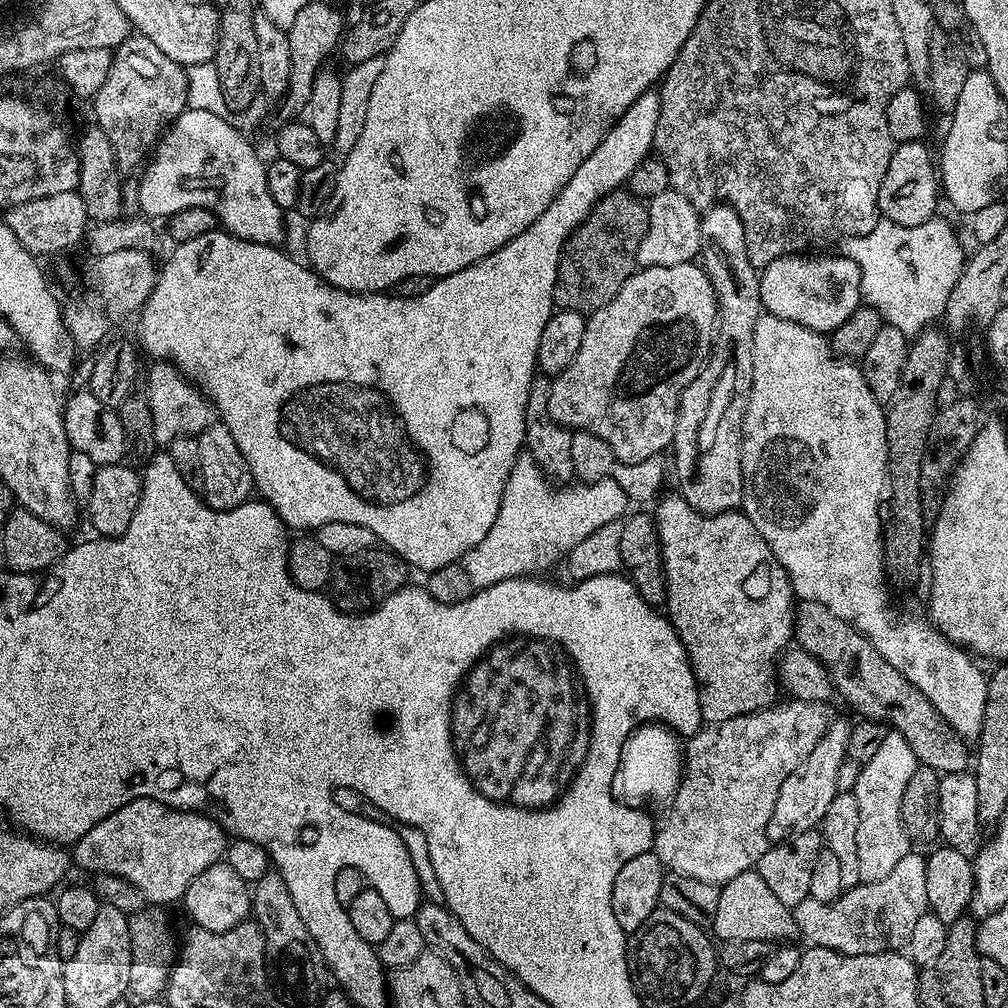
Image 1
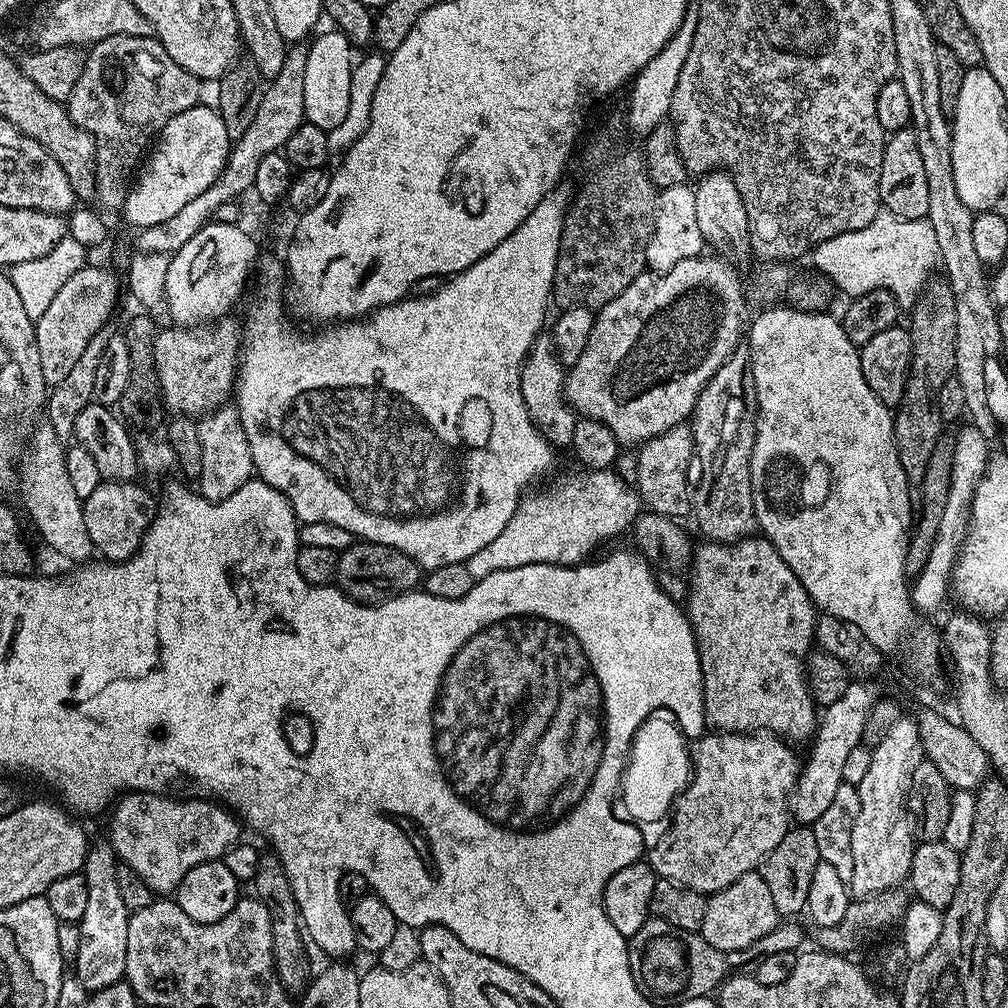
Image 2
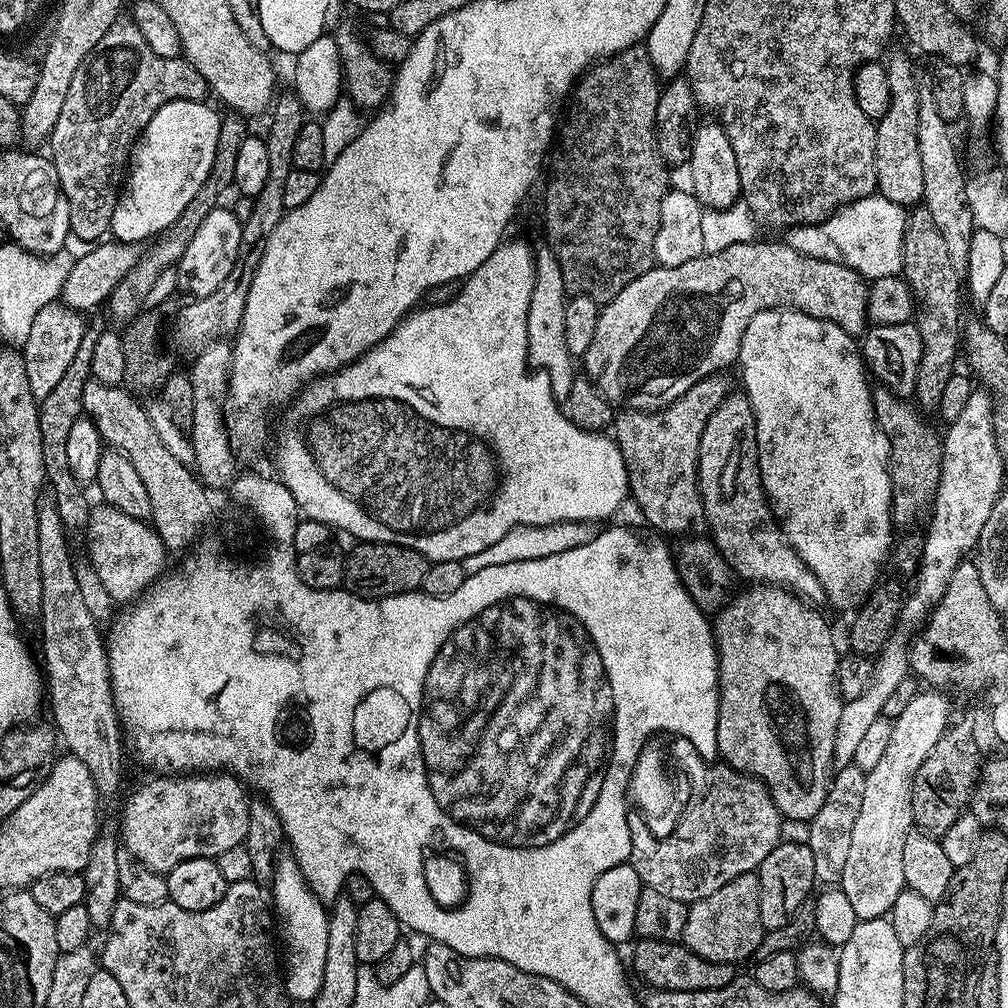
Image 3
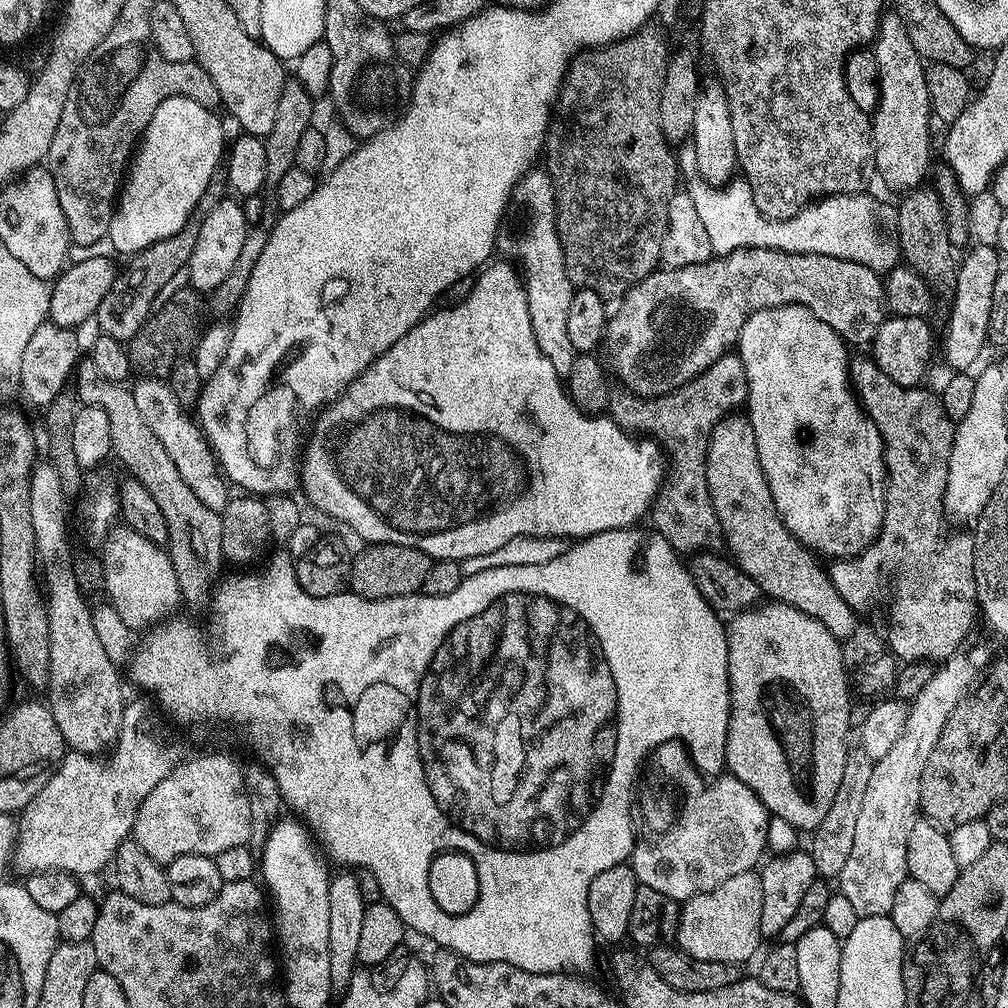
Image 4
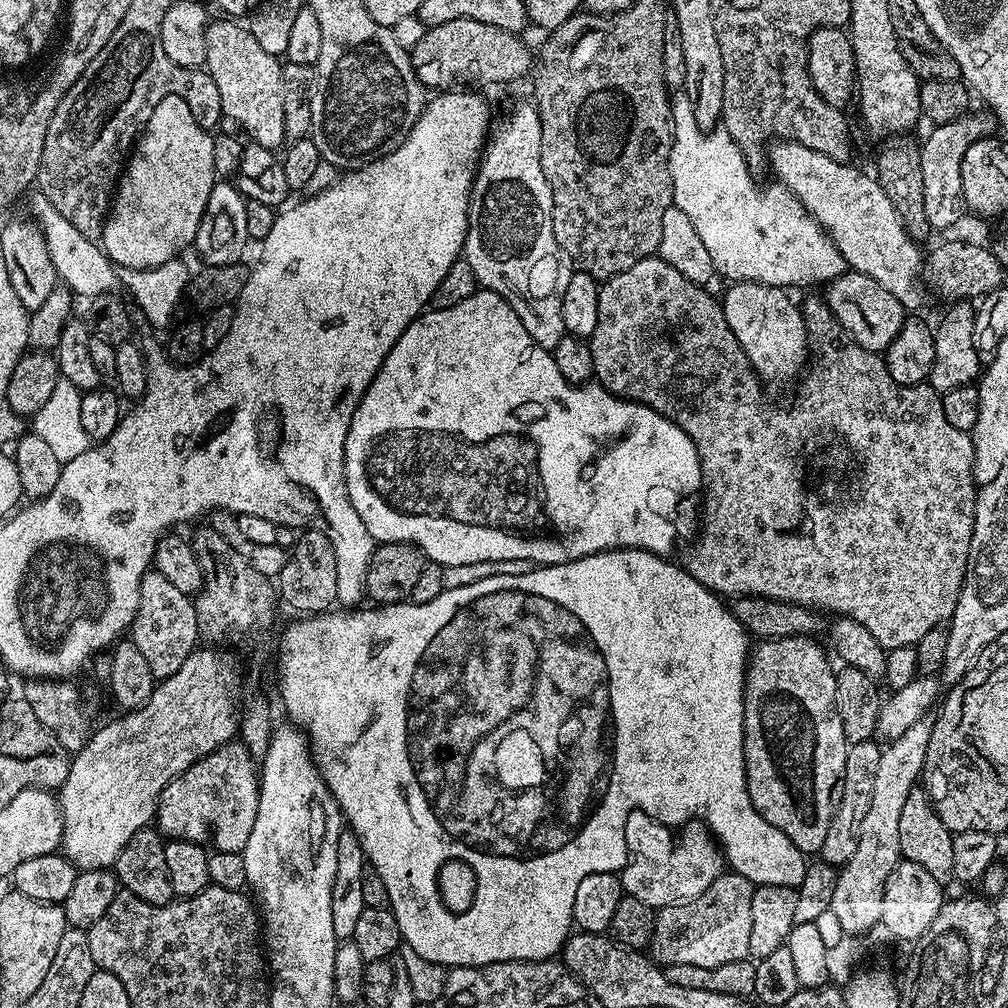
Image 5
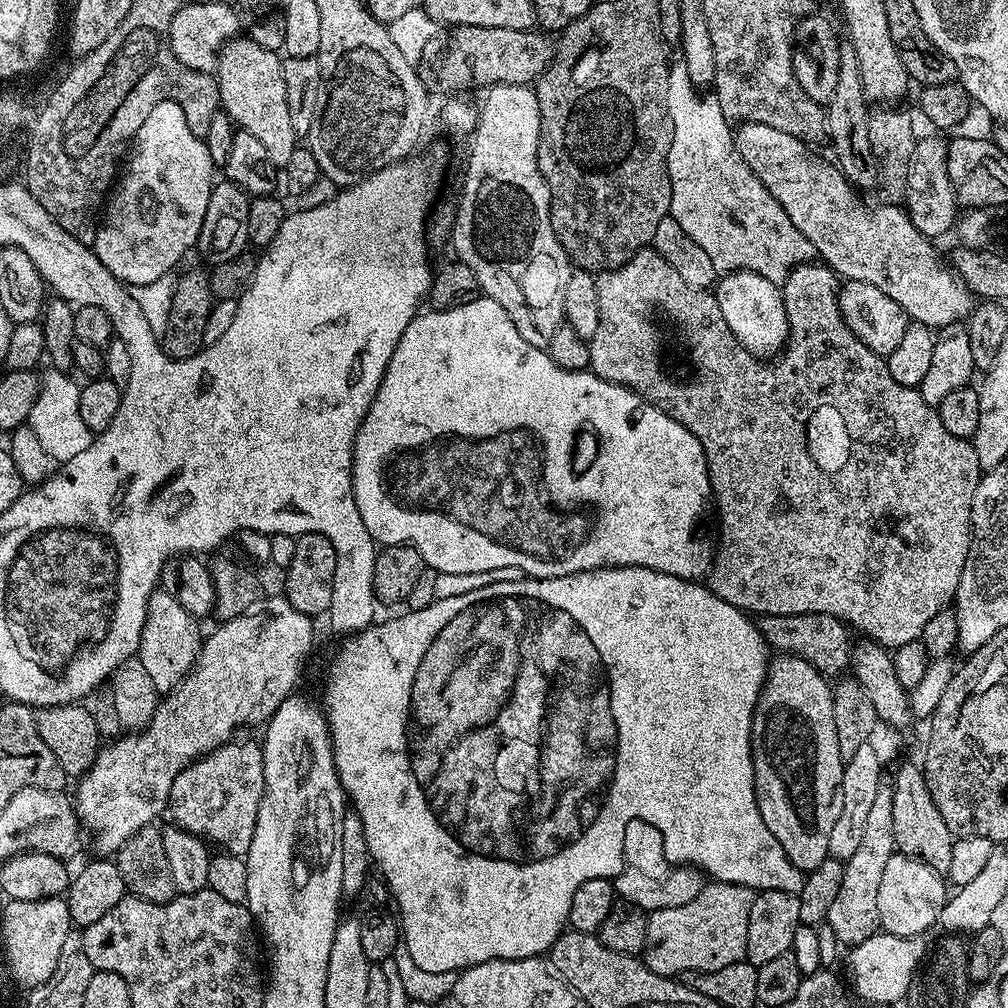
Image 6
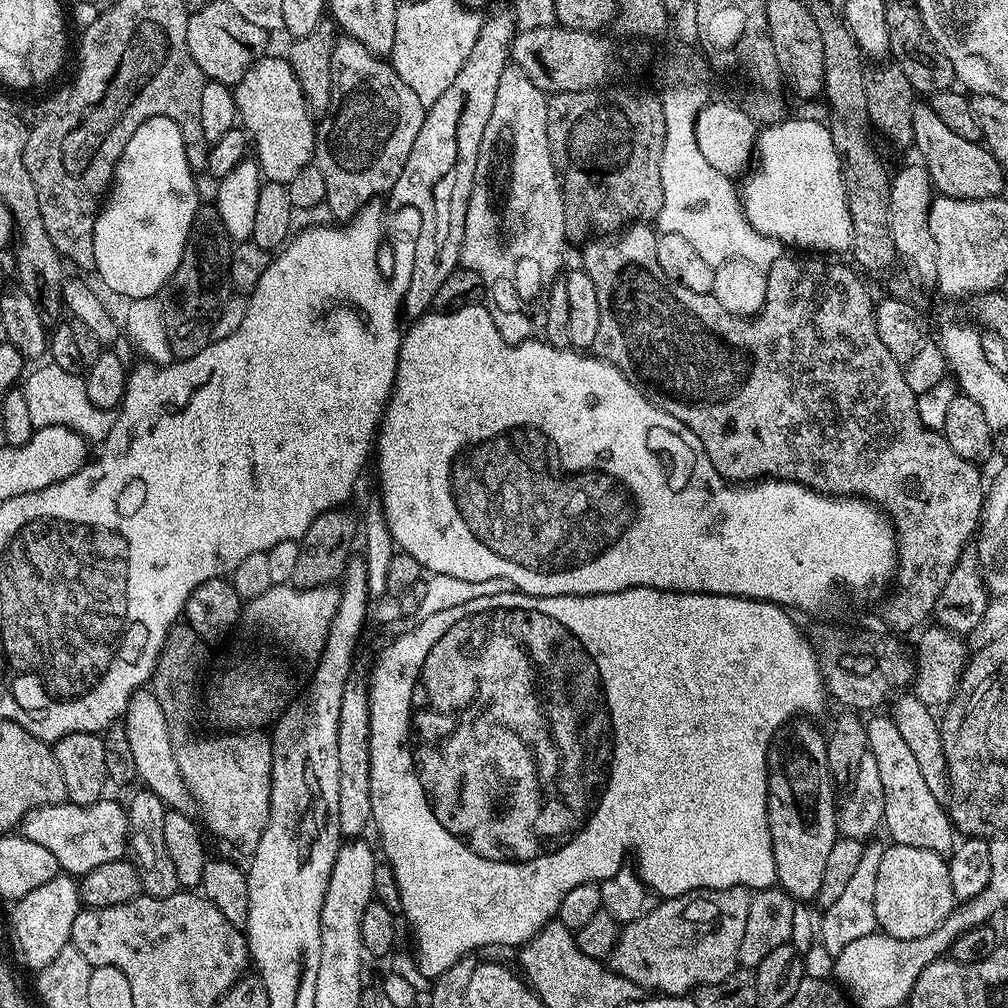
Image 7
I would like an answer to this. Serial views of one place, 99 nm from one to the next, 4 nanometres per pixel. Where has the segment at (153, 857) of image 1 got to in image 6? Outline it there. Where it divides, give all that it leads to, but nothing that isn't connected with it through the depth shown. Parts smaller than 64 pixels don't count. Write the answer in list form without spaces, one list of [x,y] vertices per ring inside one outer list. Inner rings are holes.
[[[229,742],[221,748],[215,748],[207,756],[193,760],[180,769],[180,773],[172,783],[170,812],[177,825],[194,833],[195,836],[211,842],[213,845],[224,844],[233,856],[245,857],[250,850],[250,842],[254,842],[254,826],[258,822],[258,810],[264,797],[264,750],[259,743],[236,744]]]

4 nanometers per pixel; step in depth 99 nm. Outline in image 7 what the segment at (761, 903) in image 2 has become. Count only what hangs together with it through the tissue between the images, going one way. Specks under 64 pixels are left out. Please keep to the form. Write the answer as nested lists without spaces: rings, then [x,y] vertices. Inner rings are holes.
[[[700,886],[661,899],[656,908],[639,920],[629,923],[620,935],[610,960],[617,971],[636,984],[656,989],[670,996],[691,993],[697,984],[722,982],[738,967],[738,950],[742,946],[742,934],[746,934],[746,918],[750,914],[752,892],[744,886]]]

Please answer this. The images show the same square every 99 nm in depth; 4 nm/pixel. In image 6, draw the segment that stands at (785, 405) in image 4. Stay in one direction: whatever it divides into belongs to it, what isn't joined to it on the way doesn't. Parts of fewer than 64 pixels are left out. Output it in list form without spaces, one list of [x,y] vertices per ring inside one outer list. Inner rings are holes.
[[[731,271],[721,275],[714,285],[718,310],[726,318],[726,326],[751,352],[771,355],[785,346],[788,338],[788,312],[784,309],[781,289],[774,281],[767,280],[756,272]]]

